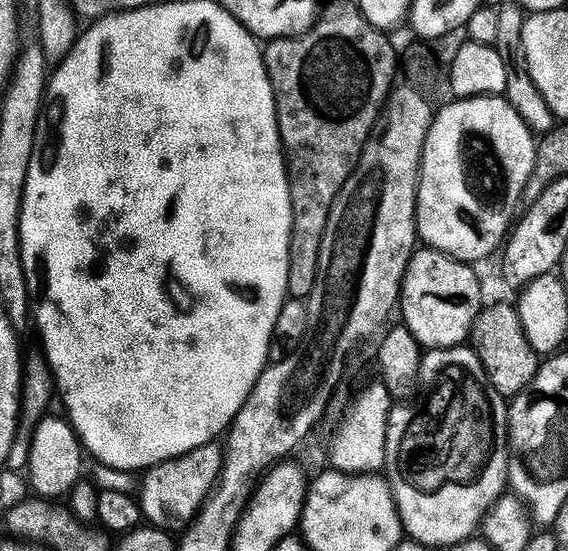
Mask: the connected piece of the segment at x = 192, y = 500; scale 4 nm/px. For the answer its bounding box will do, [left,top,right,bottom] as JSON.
[139,444,223,532]

